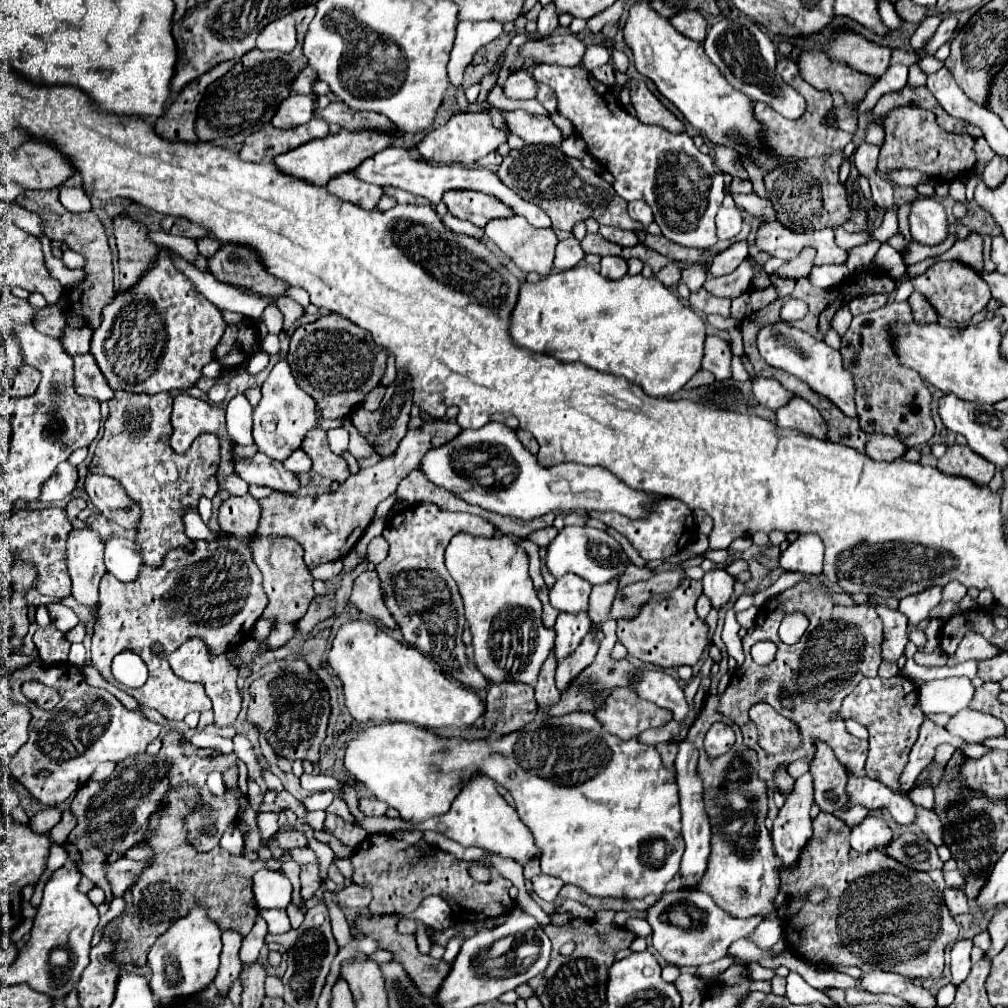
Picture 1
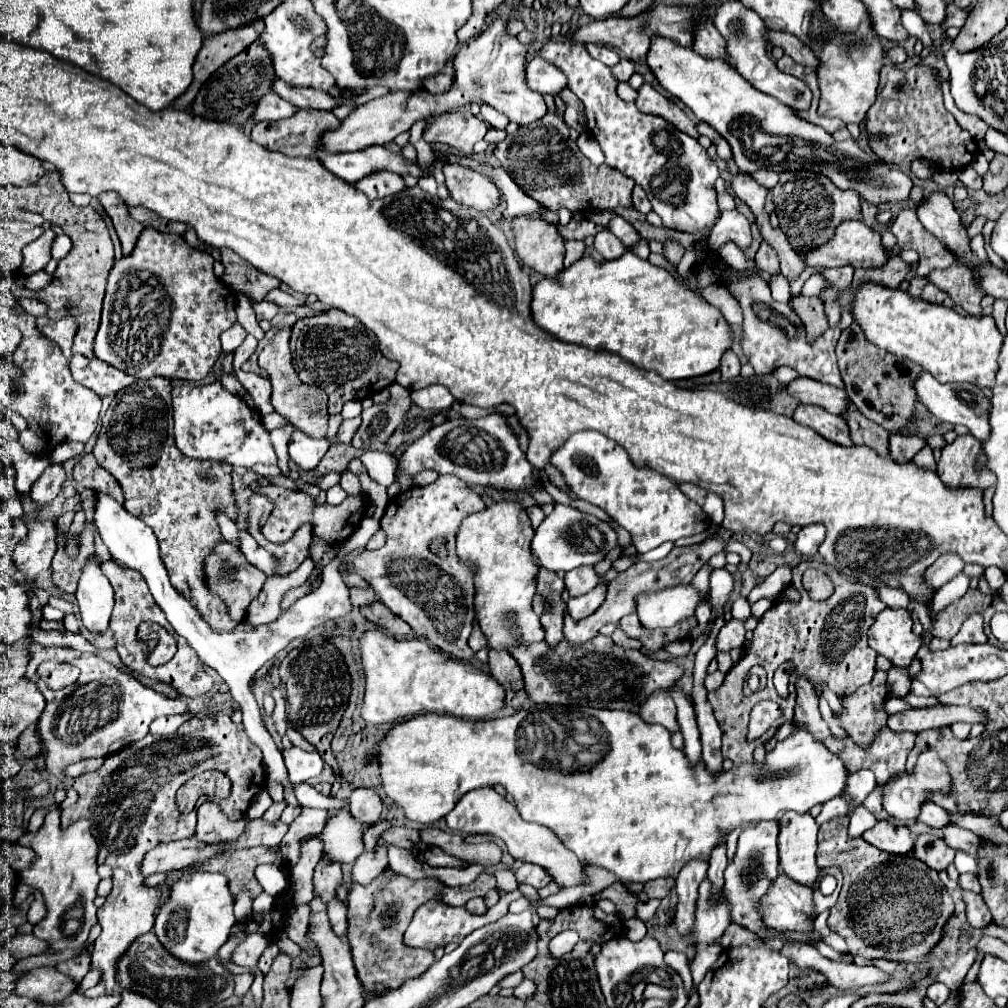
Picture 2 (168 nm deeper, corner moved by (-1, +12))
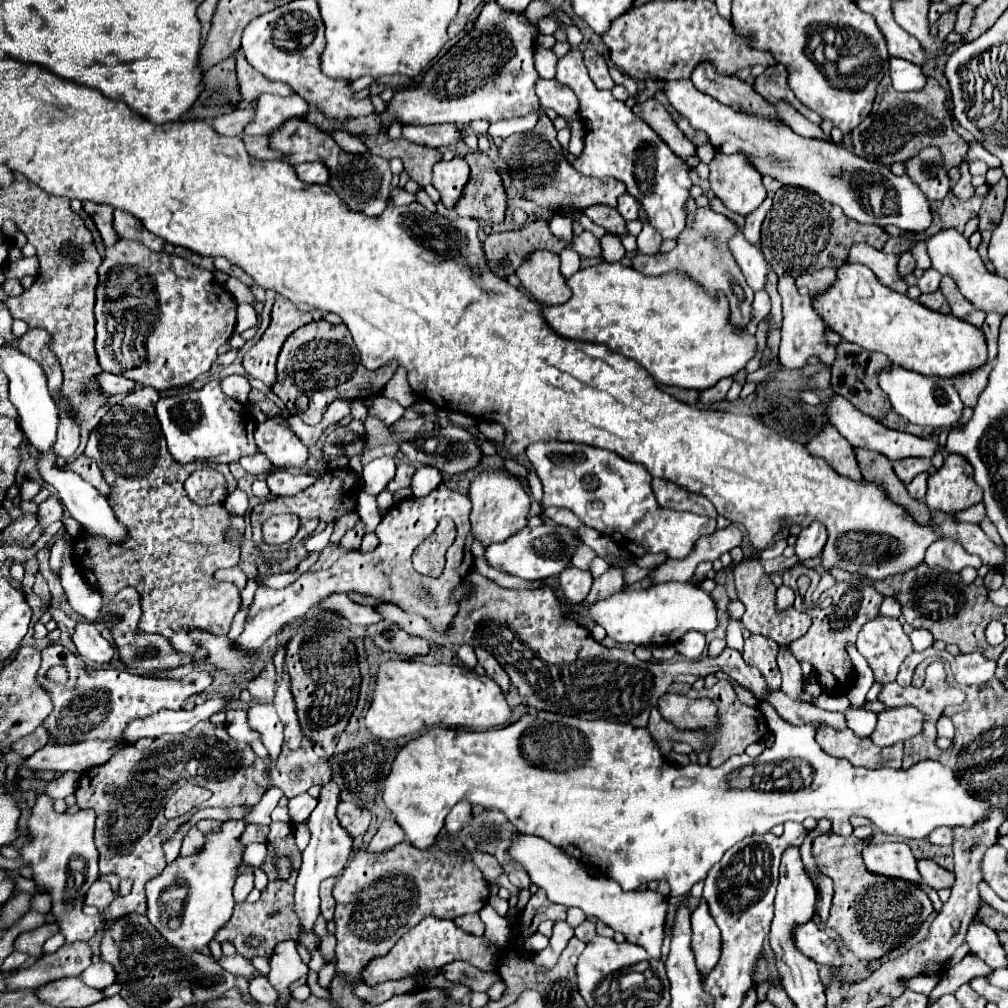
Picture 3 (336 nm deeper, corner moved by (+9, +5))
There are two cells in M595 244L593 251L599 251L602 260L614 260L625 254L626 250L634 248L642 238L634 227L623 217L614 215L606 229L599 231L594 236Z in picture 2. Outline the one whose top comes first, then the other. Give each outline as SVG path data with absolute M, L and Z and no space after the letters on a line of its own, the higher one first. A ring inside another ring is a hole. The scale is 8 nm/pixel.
M614 215L606 228L623 242L626 250L634 248L642 238L639 233L635 231L634 227L630 225L628 221L624 221L623 217L620 217L619 215Z
M609 229L599 231L598 235L594 236L595 244L593 251L599 251L599 255L602 260L614 260L618 259L619 256L625 254L626 247L617 236L613 235Z

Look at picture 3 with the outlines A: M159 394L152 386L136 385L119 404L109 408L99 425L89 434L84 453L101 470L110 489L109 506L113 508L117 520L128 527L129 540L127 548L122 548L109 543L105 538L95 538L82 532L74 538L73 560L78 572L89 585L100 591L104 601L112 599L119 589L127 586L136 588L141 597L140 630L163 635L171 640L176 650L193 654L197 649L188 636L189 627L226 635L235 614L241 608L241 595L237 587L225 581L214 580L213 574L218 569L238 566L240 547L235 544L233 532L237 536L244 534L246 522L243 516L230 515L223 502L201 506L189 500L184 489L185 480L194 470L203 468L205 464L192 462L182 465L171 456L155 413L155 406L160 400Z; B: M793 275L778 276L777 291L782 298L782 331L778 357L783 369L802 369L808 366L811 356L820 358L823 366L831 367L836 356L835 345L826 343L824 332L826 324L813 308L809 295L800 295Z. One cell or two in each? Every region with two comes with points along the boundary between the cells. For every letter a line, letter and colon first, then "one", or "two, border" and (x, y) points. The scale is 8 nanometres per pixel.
A: one
B: one

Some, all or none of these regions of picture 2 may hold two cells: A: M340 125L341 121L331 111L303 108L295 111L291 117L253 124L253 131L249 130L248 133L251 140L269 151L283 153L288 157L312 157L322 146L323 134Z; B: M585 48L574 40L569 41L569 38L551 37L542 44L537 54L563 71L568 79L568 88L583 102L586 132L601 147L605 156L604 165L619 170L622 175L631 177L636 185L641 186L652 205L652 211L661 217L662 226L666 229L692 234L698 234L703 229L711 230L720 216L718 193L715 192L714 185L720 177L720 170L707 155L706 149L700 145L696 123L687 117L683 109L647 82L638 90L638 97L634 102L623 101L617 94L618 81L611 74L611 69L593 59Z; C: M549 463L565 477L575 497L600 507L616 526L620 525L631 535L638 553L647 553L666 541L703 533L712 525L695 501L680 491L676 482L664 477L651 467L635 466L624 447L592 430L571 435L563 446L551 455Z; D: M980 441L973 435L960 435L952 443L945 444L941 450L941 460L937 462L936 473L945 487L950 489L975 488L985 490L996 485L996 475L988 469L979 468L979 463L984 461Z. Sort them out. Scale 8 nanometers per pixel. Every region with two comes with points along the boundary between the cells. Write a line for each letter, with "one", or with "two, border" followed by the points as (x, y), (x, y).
A: one
B: two, border (634, 101), (640, 111), (662, 116), (683, 132), (697, 139)
C: one
D: one

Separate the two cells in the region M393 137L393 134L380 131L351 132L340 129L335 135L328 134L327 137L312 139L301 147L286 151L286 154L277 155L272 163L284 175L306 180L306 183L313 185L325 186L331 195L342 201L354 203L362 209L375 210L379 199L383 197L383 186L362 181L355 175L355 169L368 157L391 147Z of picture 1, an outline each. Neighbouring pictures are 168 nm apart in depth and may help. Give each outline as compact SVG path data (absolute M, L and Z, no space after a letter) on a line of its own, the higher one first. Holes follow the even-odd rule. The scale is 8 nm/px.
M340 129L335 135L328 134L327 137L312 139L301 147L286 151L286 154L277 155L272 163L284 175L306 180L306 183L310 182L313 185L326 186L330 179L341 173L355 171L365 159L391 147L393 137L393 134L380 131L351 132L347 129Z
M355 171L341 173L330 179L325 187L338 199L366 210L375 210L379 199L383 197L383 186L362 181Z

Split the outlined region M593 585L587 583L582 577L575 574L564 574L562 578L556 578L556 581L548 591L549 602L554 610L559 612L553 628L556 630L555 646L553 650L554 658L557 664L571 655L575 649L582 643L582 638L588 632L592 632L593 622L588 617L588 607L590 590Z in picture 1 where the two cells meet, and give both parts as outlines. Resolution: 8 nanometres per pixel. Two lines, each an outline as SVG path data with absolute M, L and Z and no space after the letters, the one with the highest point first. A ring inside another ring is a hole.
M564 574L548 591L554 610L566 613L588 613L590 590L593 585L575 574Z
M559 612L553 628L556 630L555 646L553 650L557 664L571 655L582 643L582 638L592 632L593 622L586 613Z

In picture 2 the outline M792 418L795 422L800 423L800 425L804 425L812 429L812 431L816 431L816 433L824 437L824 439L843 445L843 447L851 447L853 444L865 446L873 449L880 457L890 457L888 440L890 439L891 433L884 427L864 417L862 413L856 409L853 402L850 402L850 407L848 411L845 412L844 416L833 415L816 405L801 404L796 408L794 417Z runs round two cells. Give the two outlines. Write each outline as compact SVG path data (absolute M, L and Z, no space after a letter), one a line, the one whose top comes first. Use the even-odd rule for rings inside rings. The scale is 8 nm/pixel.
M850 402L850 407L844 414L844 419L848 423L852 443L873 449L880 457L890 457L888 440L891 433L887 429L864 417L856 409L853 402Z
M801 404L792 418L828 441L843 447L851 447L854 444L851 442L849 426L844 416L833 415L816 405Z

